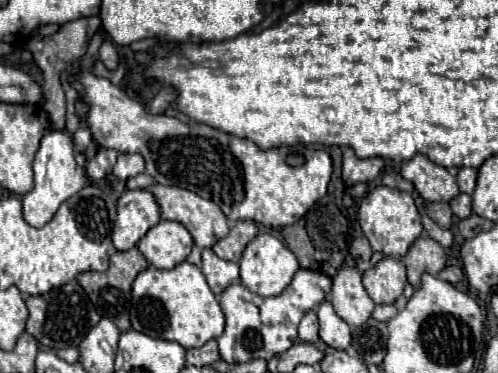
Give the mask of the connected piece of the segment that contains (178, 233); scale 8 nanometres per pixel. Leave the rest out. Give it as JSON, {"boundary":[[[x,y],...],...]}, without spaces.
{"boundary":[[[162,220],[144,234],[142,242],[138,242],[138,250],[154,268],[170,270],[190,254],[192,236],[180,222]]]}

